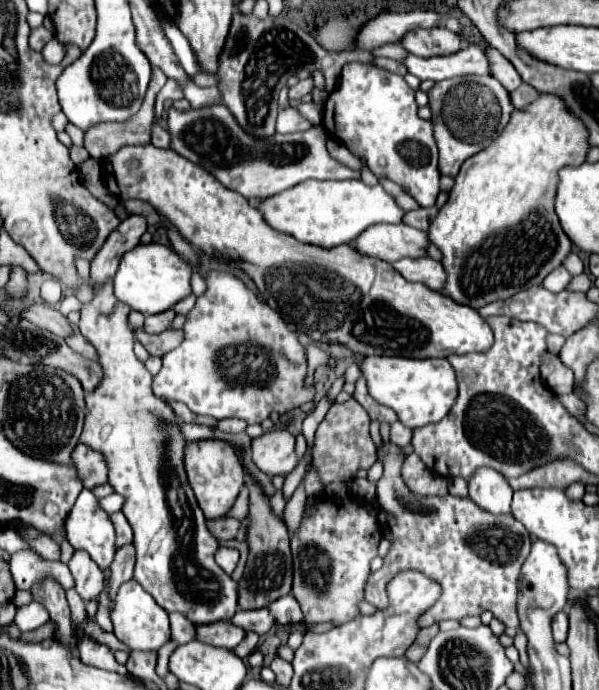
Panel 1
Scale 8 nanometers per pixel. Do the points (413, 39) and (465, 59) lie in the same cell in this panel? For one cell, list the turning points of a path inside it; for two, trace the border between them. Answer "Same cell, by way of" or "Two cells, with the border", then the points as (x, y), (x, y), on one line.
Two cells, with the border (410, 54), (424, 58), (436, 58), (436, 56), (453, 55), (453, 53), (458, 53), (459, 51), (461, 51), (461, 49), (464, 49), (466, 43)

